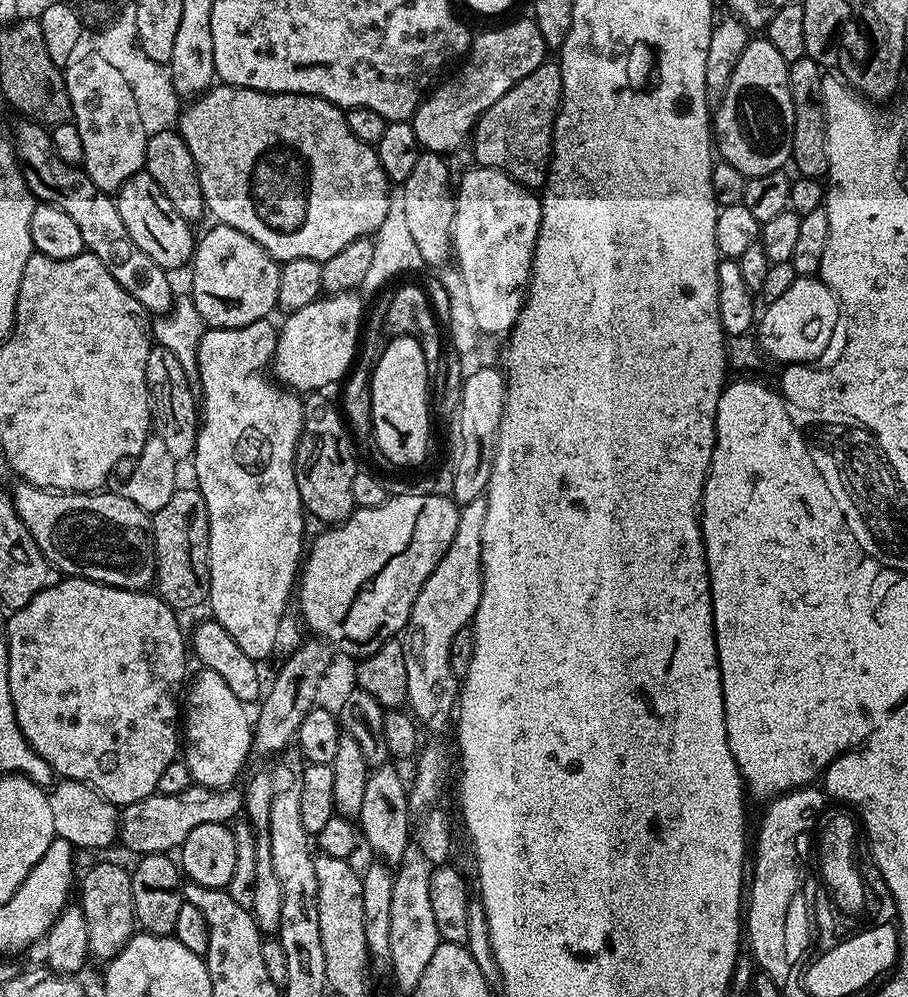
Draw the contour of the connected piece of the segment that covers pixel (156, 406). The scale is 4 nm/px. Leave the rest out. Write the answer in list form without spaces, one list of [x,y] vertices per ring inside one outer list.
[[[159,346],[152,347],[146,358],[146,386],[154,435],[166,442],[166,447],[170,454],[174,454],[176,461],[189,459],[196,451],[198,398],[190,394],[190,382],[186,382],[186,373],[174,359],[174,354],[170,354],[170,350]]]

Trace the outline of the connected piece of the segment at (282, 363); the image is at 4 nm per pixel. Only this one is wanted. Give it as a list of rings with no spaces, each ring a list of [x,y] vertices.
[[[356,290],[328,294],[310,302],[310,306],[302,306],[302,310],[287,313],[283,317],[284,325],[281,323],[278,328],[276,353],[270,368],[275,379],[285,389],[297,394],[316,394],[321,390],[328,390],[324,388],[330,387],[331,384],[339,385],[347,377],[358,355],[358,345],[362,339],[362,321],[366,316],[366,304],[360,301],[360,294]]]

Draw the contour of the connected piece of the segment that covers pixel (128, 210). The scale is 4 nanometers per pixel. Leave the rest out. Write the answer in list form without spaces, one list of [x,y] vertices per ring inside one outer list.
[[[146,170],[135,172],[126,183],[121,186],[120,191],[115,193],[116,209],[122,214],[122,222],[126,222],[126,230],[130,230],[130,238],[138,242],[142,254],[150,254],[158,266],[165,270],[180,268],[189,263],[194,251],[194,235],[190,229],[189,221],[174,210],[170,198],[162,194],[162,186],[150,178]]]

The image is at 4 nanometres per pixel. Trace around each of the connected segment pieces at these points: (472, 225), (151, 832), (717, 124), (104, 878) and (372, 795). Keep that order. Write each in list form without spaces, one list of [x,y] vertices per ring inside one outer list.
[[[472,166],[472,169],[461,180],[459,177],[454,195],[456,209],[452,223],[452,250],[454,262],[456,260],[460,266],[458,279],[464,284],[466,295],[470,298],[470,306],[474,309],[474,319],[477,320],[481,333],[507,334],[512,331],[514,322],[522,310],[528,290],[528,279],[532,277],[534,246],[542,218],[540,196],[533,189],[524,188],[517,180],[512,180],[496,168],[479,166]]]
[[[190,786],[178,794],[156,792],[133,804],[123,805],[118,840],[130,851],[136,852],[137,857],[149,856],[155,852],[168,854],[186,842],[190,830],[207,824],[228,824],[235,821],[237,819],[235,816],[239,817],[241,812],[242,792],[236,786],[231,788]]]
[[[767,38],[749,39],[746,50],[742,50],[742,58],[738,58],[738,66],[734,66],[734,74],[730,74],[730,86],[726,86],[726,94],[721,98],[718,107],[714,112],[714,144],[718,149],[718,156],[721,161],[730,166],[734,166],[734,170],[738,170],[742,175],[749,178],[761,176],[762,174],[770,174],[771,172],[779,172],[787,165],[792,158],[792,135],[794,134],[794,102],[792,101],[792,84],[788,80],[789,61],[782,58],[782,54],[778,54],[778,50],[774,50],[774,46],[770,46]]]
[[[104,860],[101,864],[96,864],[84,876],[84,881],[79,881],[78,892],[80,888],[80,897],[78,903],[86,914],[86,922],[90,930],[90,946],[88,947],[91,959],[107,962],[113,960],[118,953],[126,946],[126,942],[137,931],[136,915],[134,914],[134,890],[132,889],[132,874],[126,867],[120,864],[111,864]]]
[[[385,762],[369,771],[362,797],[362,810],[358,817],[358,832],[363,843],[371,846],[383,863],[395,866],[400,863],[402,854],[406,854],[406,846],[410,843],[414,813],[408,809],[409,785],[400,777],[399,770],[390,765]]]

